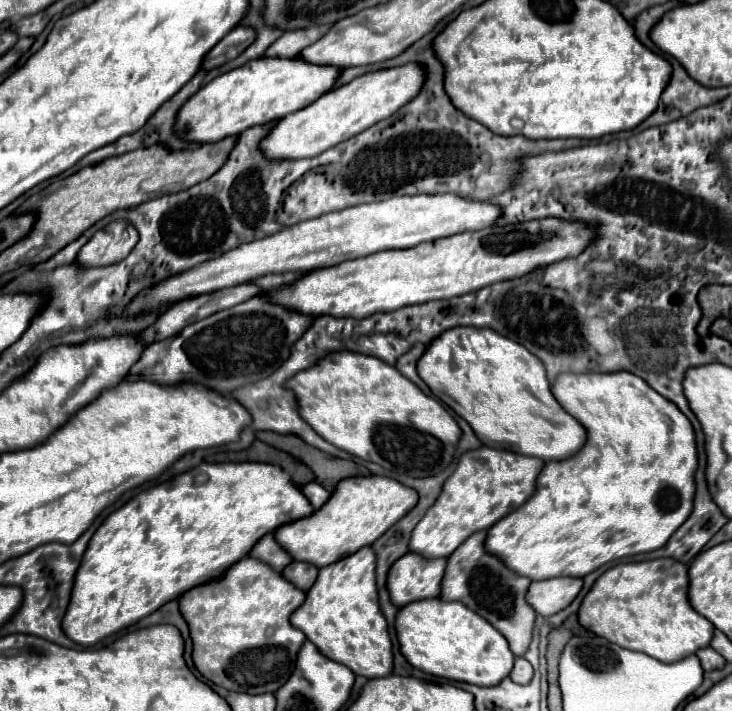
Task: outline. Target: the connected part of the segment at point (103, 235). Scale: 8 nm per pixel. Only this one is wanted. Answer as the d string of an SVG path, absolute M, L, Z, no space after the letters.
M124 220L110 222L98 230L90 242L78 252L76 264L82 268L110 266L124 260L138 240L138 232Z

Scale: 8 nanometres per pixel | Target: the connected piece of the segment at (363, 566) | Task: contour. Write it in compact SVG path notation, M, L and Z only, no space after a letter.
M370 546L320 568L316 582L306 592L304 604L290 616L292 626L302 630L324 656L366 678L392 674L392 642L378 606L374 568L376 556L372 556Z

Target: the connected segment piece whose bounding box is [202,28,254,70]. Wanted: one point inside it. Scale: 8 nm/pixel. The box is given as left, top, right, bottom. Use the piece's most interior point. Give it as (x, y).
(237, 41)

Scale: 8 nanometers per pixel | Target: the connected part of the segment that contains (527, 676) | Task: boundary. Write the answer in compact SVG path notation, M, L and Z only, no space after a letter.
M516 658L514 668L510 672L510 678L516 684L528 684L532 680L532 666L530 666L530 662L524 660L524 658Z

